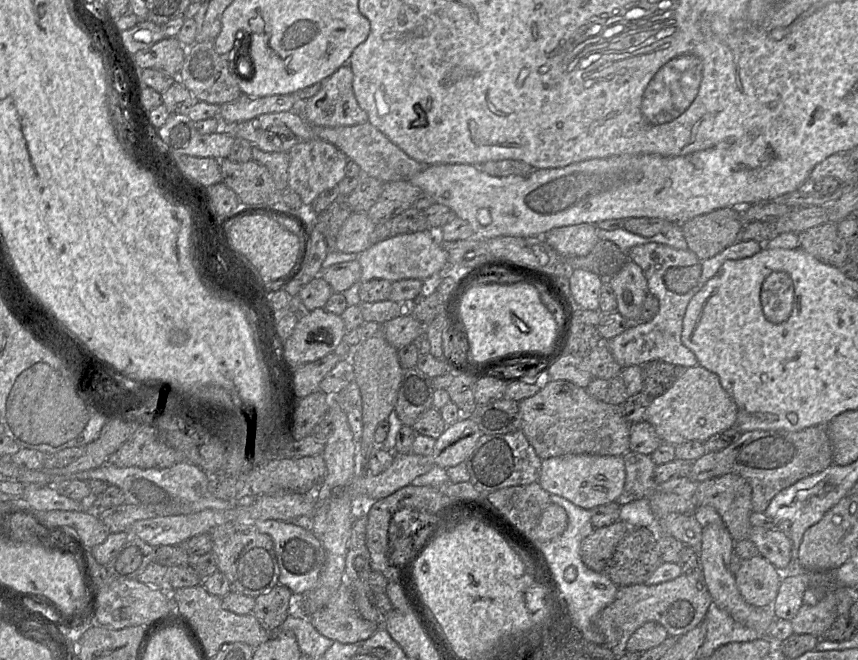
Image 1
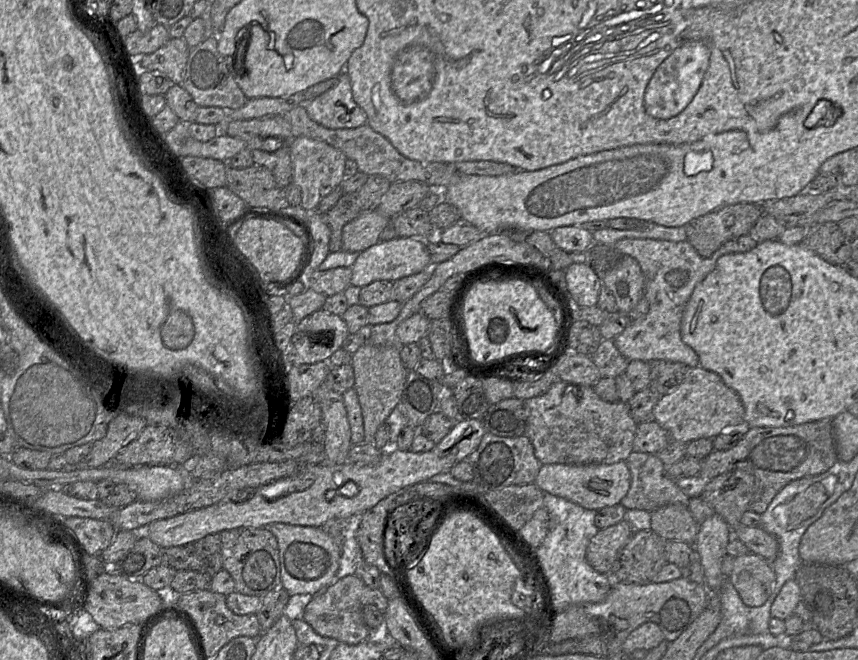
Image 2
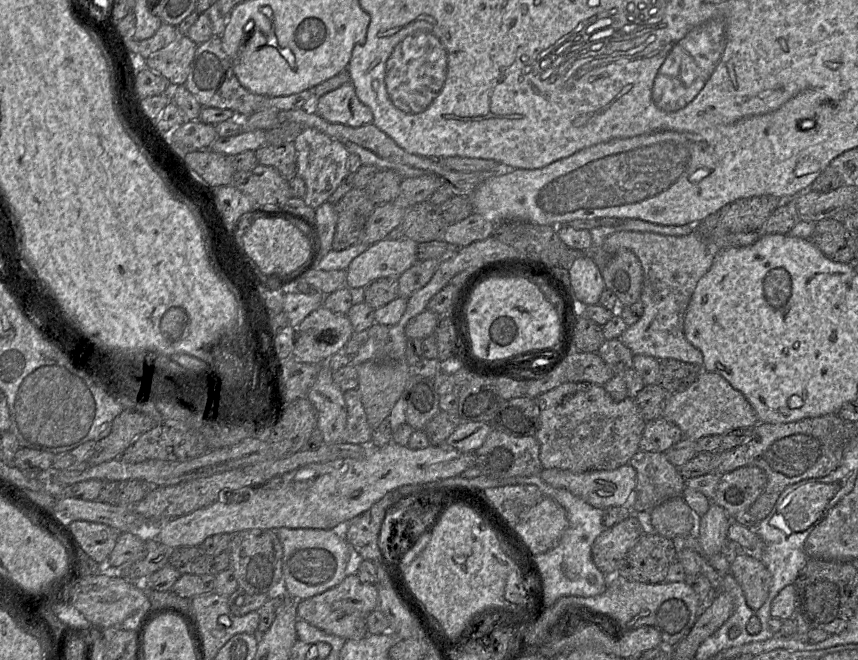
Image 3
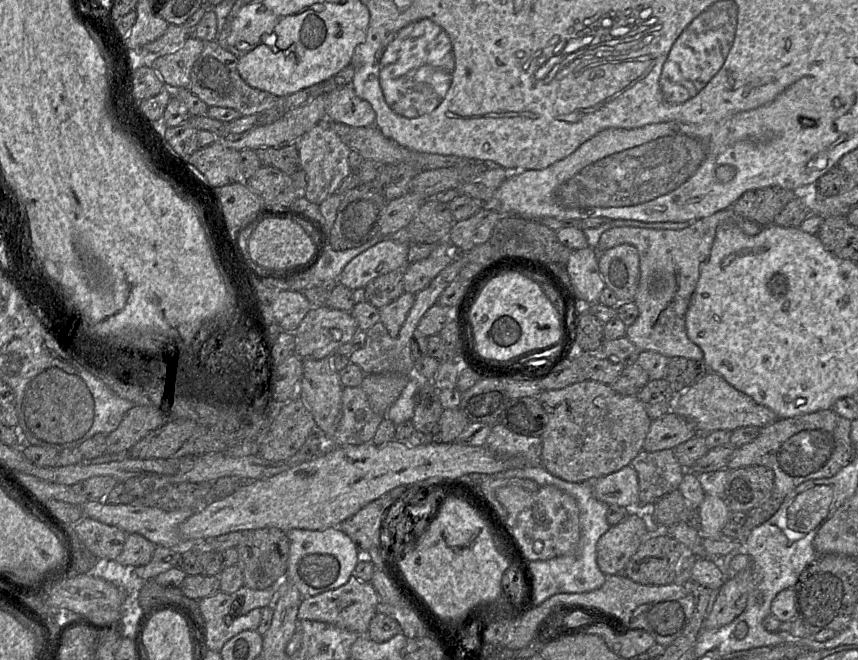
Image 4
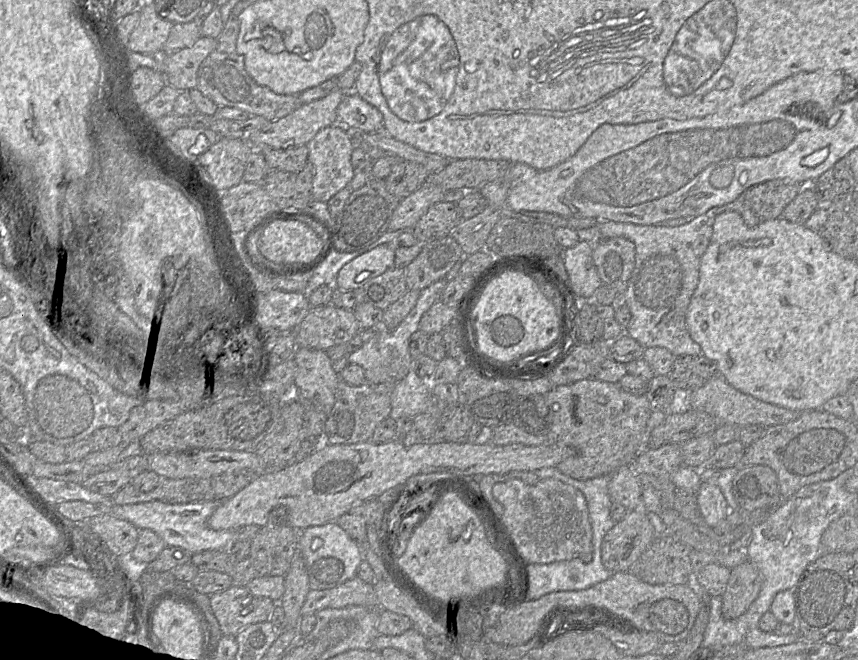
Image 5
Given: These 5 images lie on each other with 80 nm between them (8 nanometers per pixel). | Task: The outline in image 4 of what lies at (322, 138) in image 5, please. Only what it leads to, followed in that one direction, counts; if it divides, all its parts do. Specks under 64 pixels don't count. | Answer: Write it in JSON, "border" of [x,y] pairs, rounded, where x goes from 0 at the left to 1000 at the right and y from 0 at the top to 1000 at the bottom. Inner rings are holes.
{"border":[[[372,186],[357,200],[345,217],[350,255],[355,261],[358,280],[354,298],[373,311],[380,300],[393,291],[397,276],[409,261],[406,247],[408,224],[378,186]]]}

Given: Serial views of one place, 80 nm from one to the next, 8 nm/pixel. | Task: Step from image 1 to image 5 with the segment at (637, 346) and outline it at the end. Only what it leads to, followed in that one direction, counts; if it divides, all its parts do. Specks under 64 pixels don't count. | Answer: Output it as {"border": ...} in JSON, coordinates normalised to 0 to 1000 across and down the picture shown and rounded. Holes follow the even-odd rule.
{"border":[[[868,291],[854,306],[829,315],[822,324],[811,327],[793,342],[698,336],[699,362],[727,359],[740,370],[740,406],[732,426],[731,438],[724,448],[724,458],[733,465],[737,476],[728,506],[751,527],[776,527],[787,541],[818,536],[816,523],[804,511],[802,503],[800,474],[814,432],[816,395],[828,368],[833,329],[846,320],[860,321],[873,344],[880,344],[887,336],[871,311]]]}

